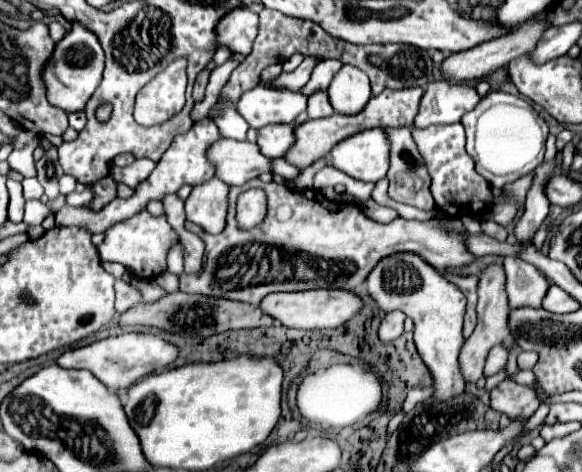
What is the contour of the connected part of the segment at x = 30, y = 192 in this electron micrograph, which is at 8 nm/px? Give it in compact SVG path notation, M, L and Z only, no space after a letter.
M25 178L23 180L23 196L25 196L25 200L41 198L41 194L43 194L43 188L41 188L37 178Z

